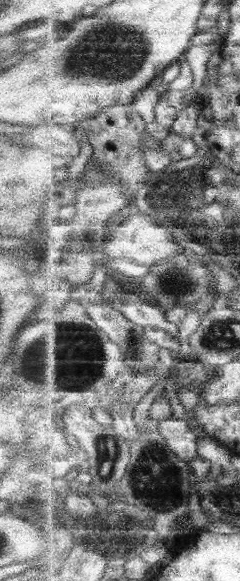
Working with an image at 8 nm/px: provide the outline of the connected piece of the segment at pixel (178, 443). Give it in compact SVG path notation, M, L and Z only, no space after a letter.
M170 417L160 421L158 430L179 459L190 462L198 456L198 437L187 421Z

